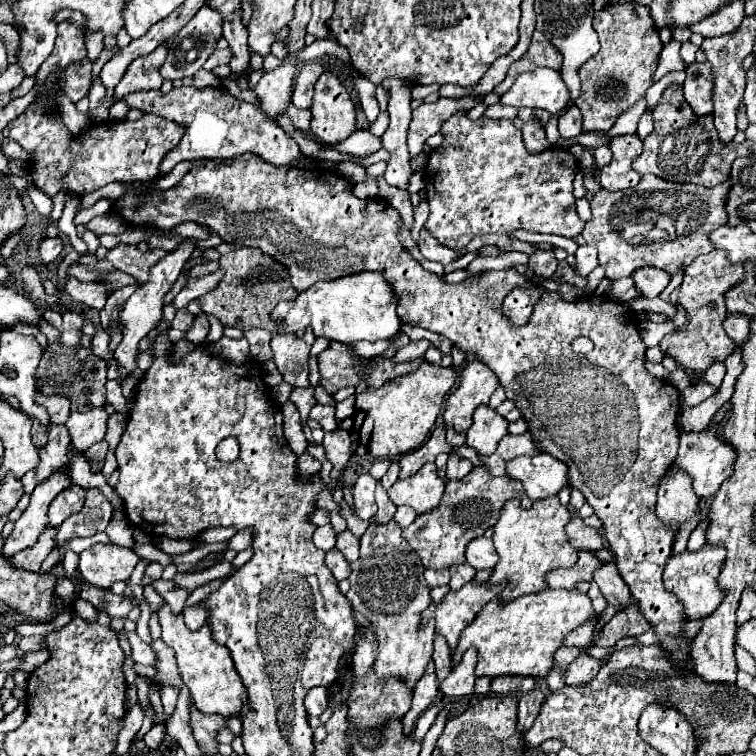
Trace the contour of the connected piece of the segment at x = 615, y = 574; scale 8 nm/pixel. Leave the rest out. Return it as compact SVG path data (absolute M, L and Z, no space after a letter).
M612 562L600 566L594 572L594 580L600 586L600 590L602 590L604 598L606 598L606 602L608 602L608 606L614 606L614 608L622 608L624 610L632 602L630 588L622 580L618 568Z

